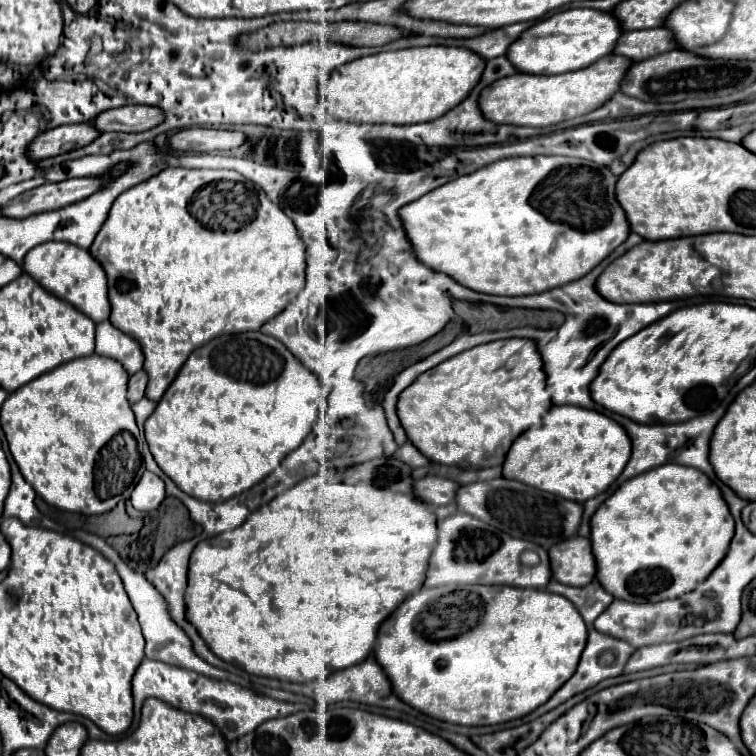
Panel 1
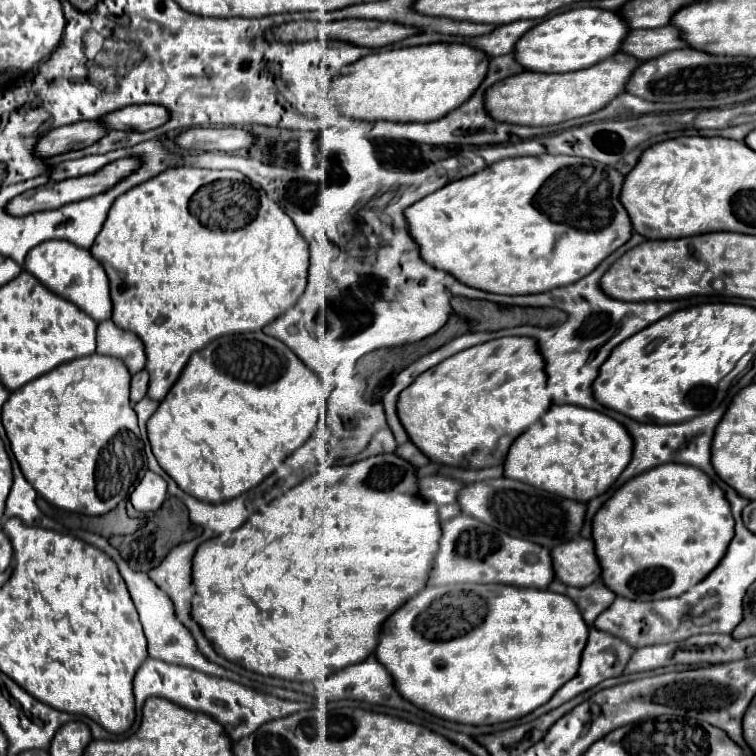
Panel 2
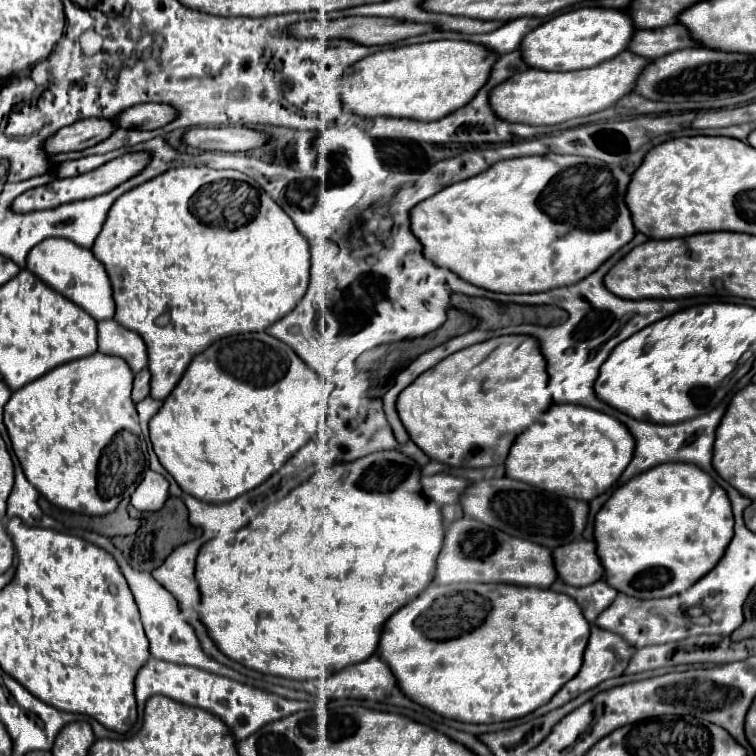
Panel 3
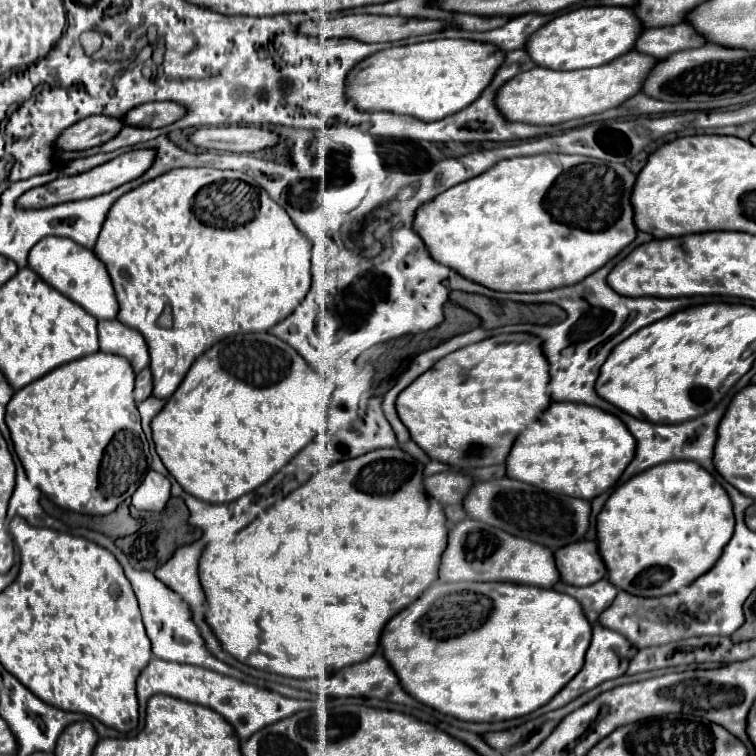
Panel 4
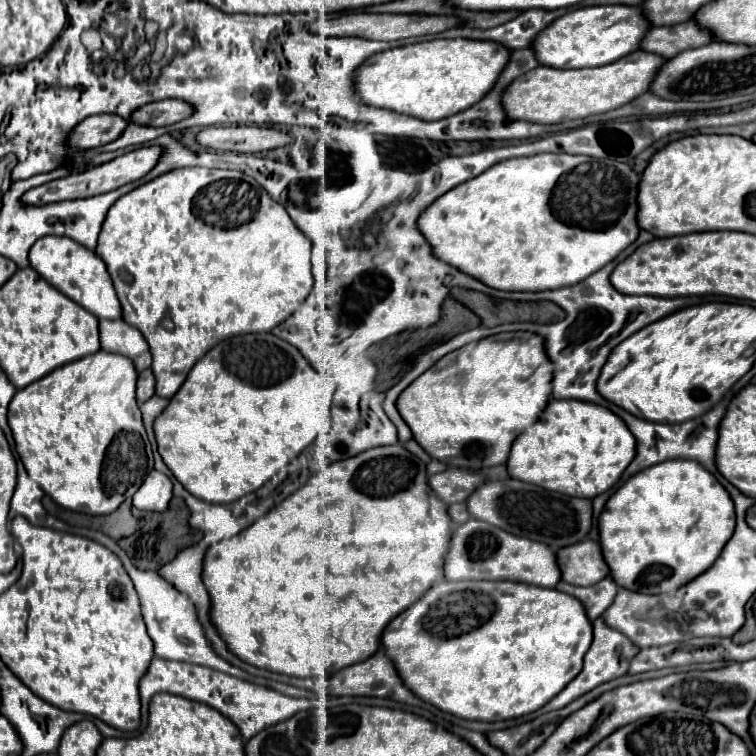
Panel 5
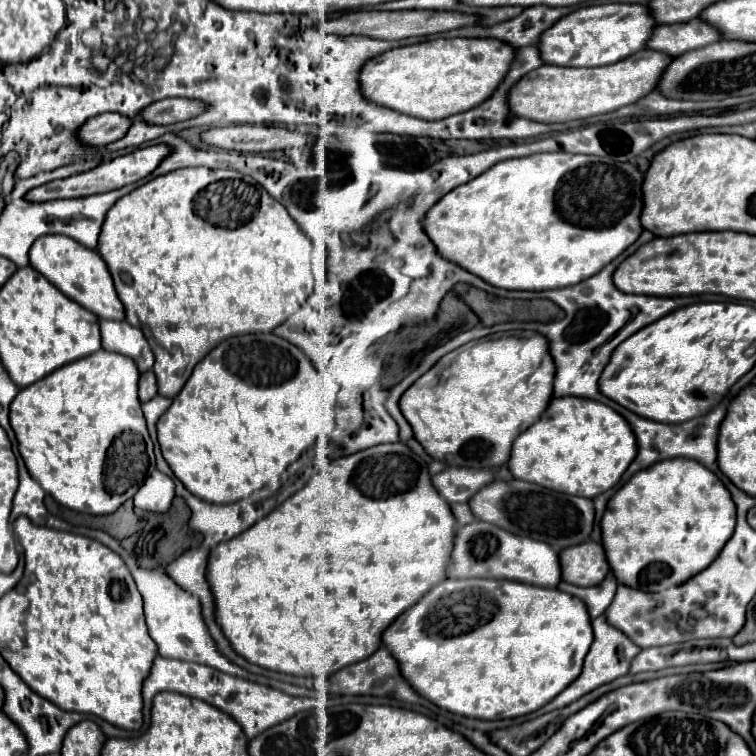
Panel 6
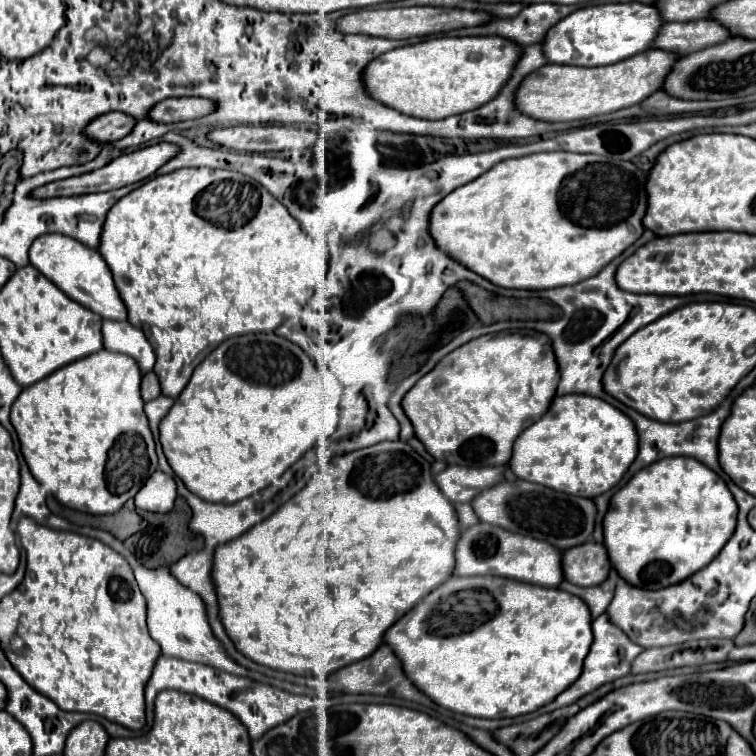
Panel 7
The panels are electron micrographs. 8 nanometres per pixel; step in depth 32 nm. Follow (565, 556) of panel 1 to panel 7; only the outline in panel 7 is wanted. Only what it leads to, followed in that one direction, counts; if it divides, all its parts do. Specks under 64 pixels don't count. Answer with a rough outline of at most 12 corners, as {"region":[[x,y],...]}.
{"region":[[598,542],[562,552],[564,580],[596,586],[610,560]]}

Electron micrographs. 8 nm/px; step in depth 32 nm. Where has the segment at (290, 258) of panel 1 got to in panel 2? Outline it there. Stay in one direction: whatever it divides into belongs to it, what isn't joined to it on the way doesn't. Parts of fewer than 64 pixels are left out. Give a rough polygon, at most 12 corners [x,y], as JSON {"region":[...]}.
{"region":[[236,170],[124,192],[92,256],[162,400],[262,330],[308,244]]}

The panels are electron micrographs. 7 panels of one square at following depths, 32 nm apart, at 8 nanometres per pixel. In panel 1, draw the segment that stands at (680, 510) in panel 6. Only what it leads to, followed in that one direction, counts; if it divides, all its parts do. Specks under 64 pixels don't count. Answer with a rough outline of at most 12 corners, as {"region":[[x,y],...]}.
{"region":[[664,464],[594,512],[596,582],[678,598],[734,520],[704,472]]}

